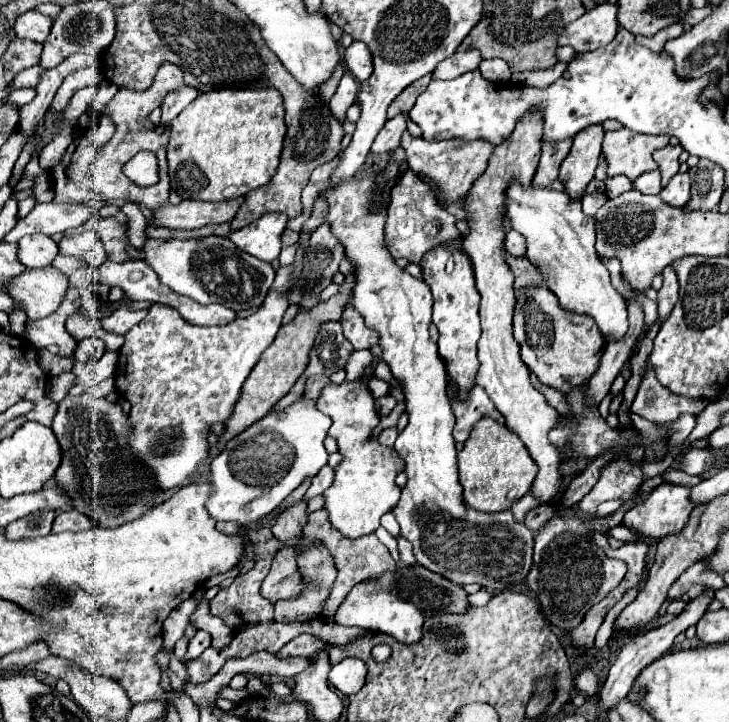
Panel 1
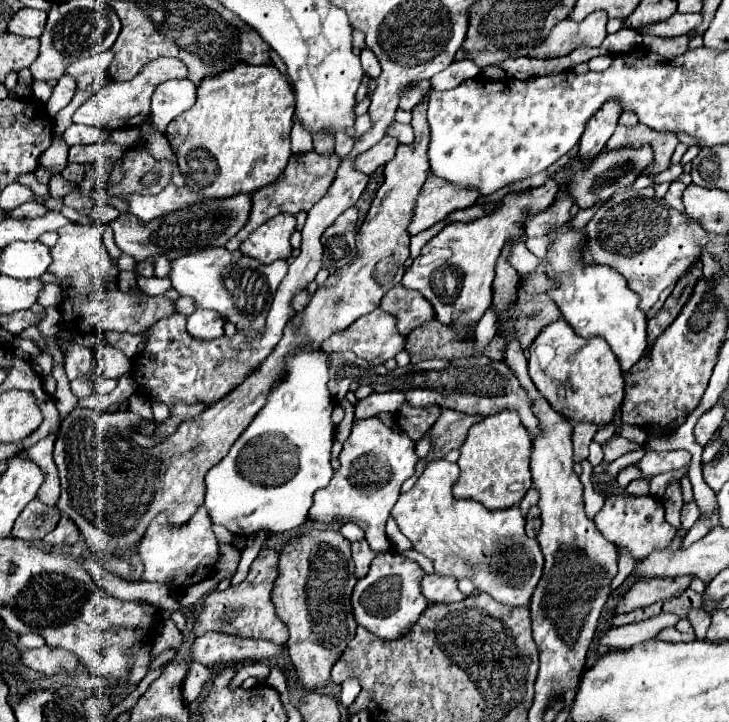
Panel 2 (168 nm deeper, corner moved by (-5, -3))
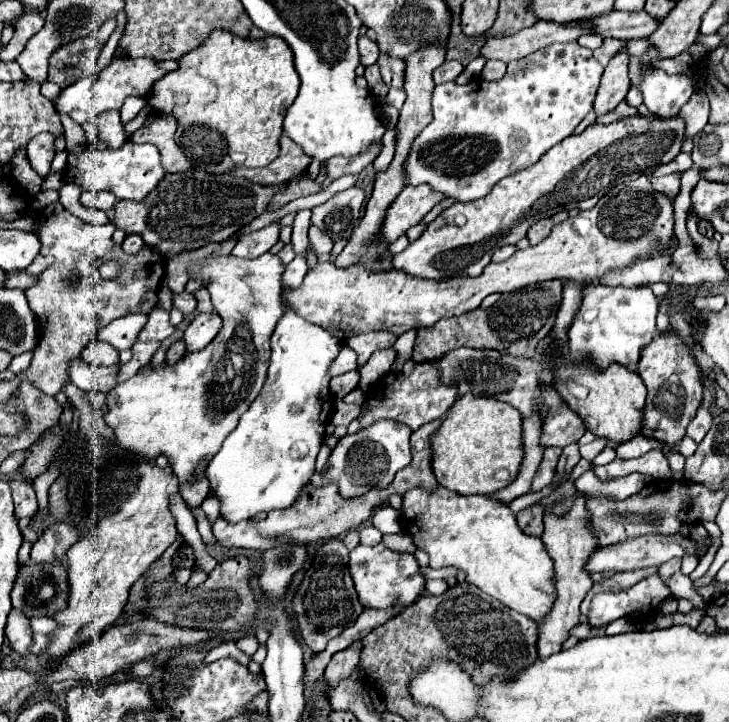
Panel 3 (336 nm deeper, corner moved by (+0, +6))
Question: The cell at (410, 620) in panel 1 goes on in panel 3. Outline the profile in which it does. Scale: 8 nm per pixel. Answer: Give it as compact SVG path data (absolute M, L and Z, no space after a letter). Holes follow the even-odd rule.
M384 543L374 547L358 545L350 551L350 573L354 579L354 587L358 591L358 599L364 609L390 609L390 607L408 607L424 593L424 577L420 567L410 553L398 553L388 549Z

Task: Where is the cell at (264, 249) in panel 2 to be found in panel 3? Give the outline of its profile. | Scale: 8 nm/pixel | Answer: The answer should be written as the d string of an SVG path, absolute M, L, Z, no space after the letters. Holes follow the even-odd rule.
M274 221L268 227L262 227L258 231L252 231L248 235L242 235L236 243L236 247L232 249L232 253L236 257L246 257L246 259L256 259L262 253L270 251L270 247L278 241L278 233L280 233L280 223Z

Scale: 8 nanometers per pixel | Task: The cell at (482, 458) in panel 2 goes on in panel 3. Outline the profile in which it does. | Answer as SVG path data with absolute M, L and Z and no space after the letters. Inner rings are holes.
M472 393L462 395L436 431L432 449L432 469L442 487L460 495L494 495L508 487L520 471L524 459L522 417L510 403L474 397Z

